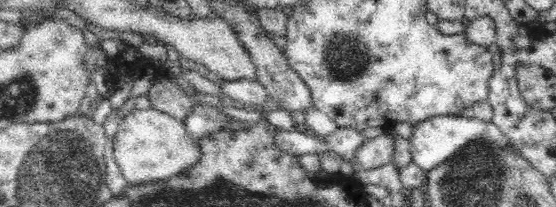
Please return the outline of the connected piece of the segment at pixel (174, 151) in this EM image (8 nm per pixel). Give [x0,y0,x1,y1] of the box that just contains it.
[113,109,201,185]

